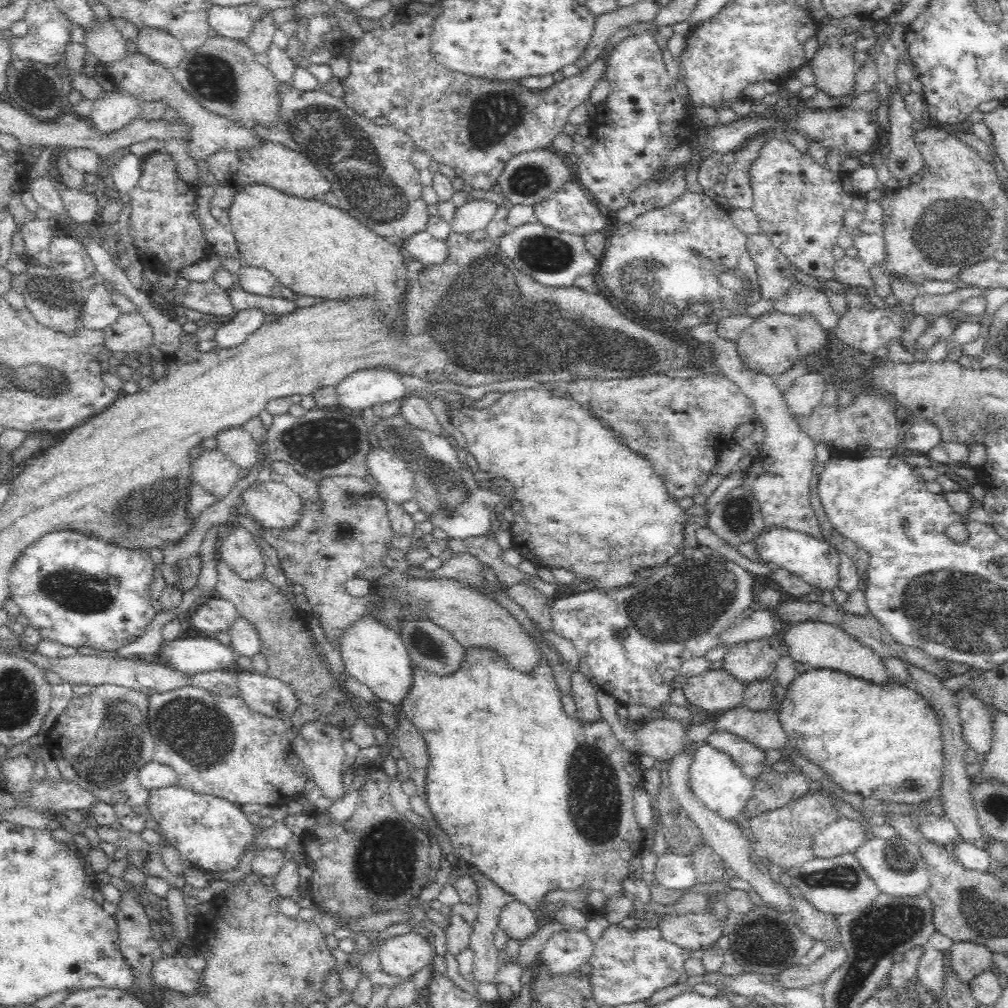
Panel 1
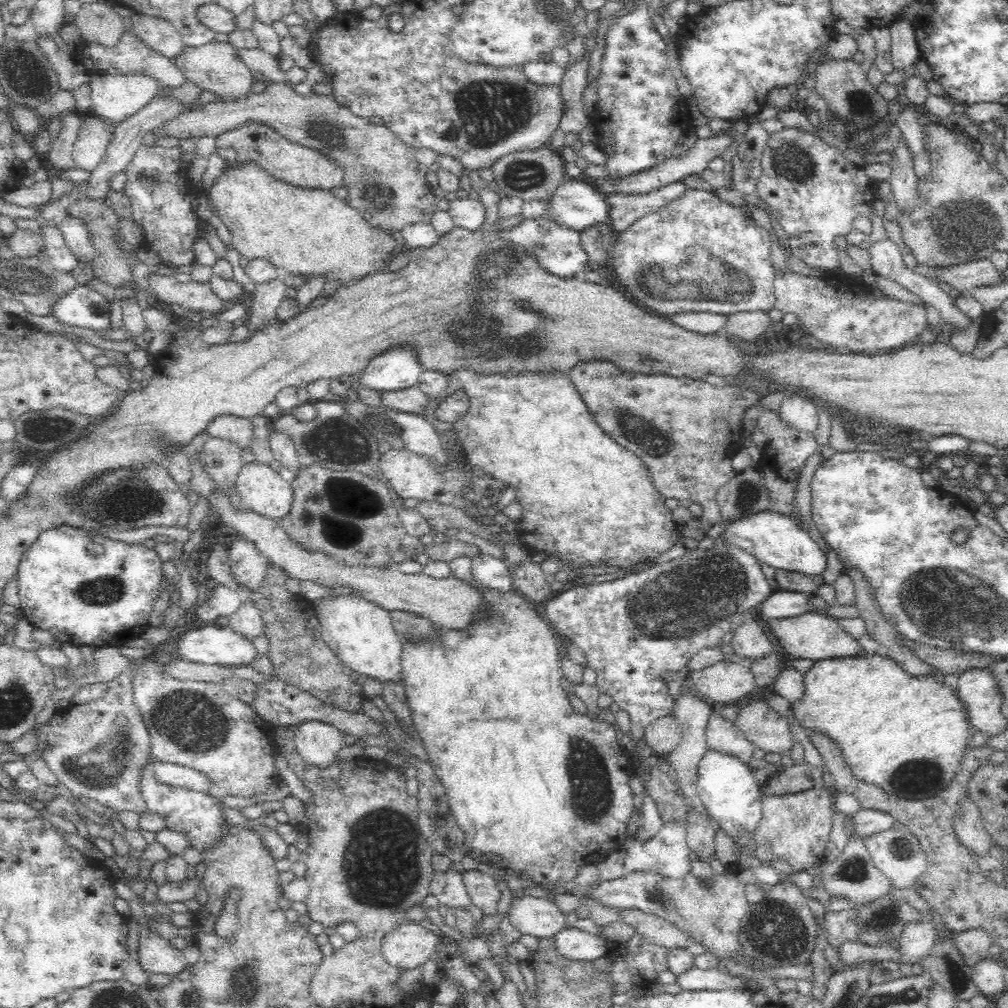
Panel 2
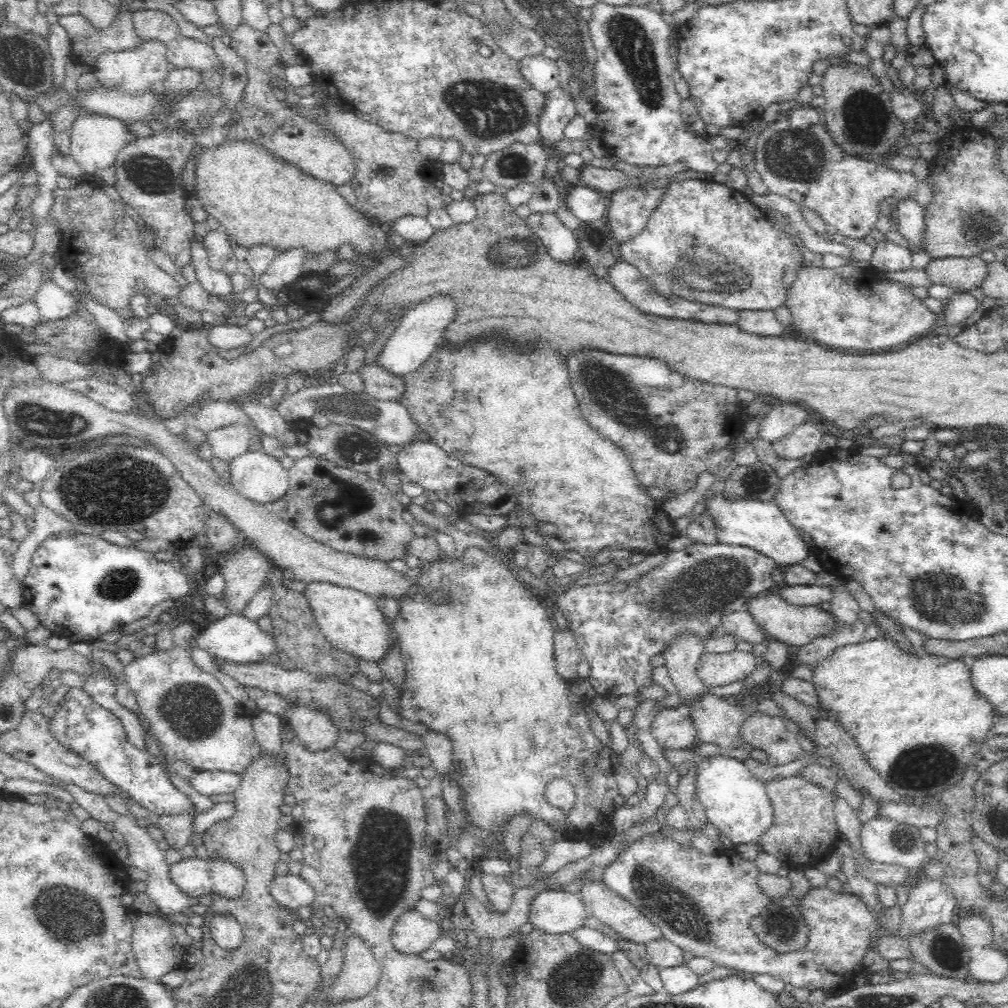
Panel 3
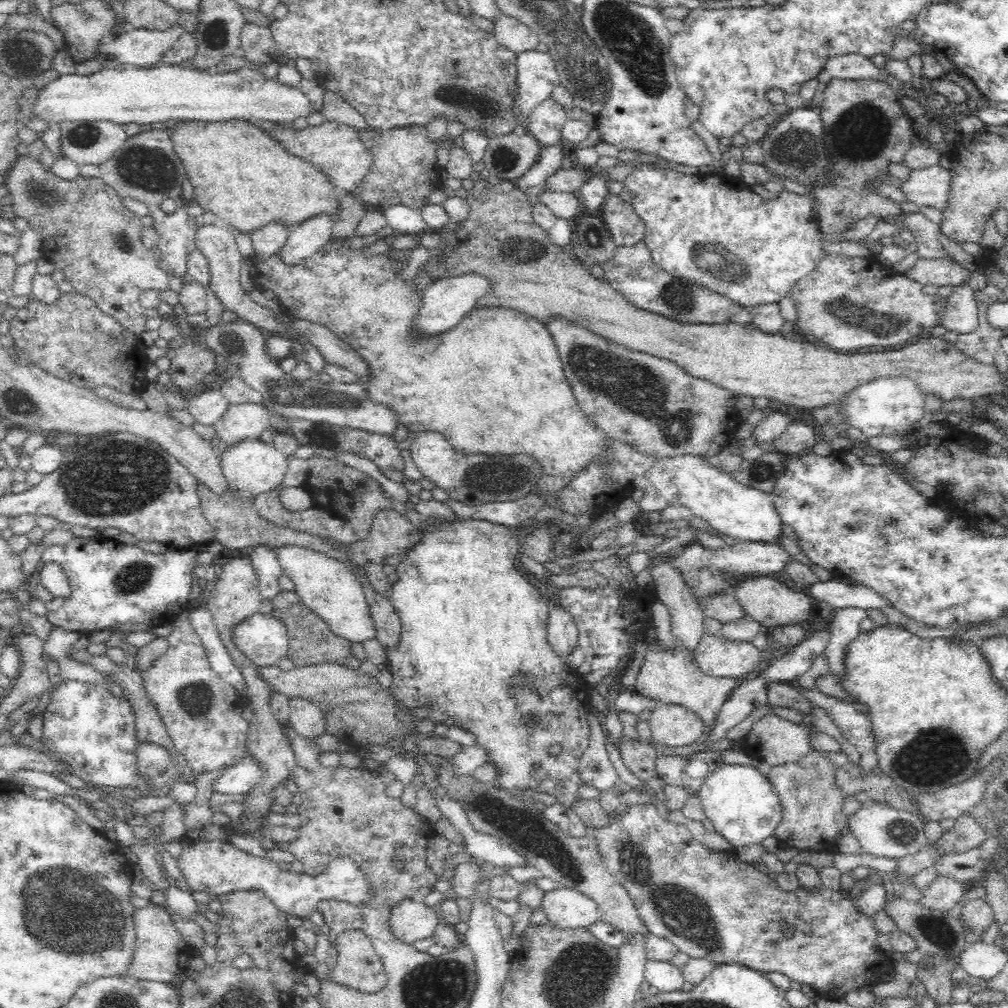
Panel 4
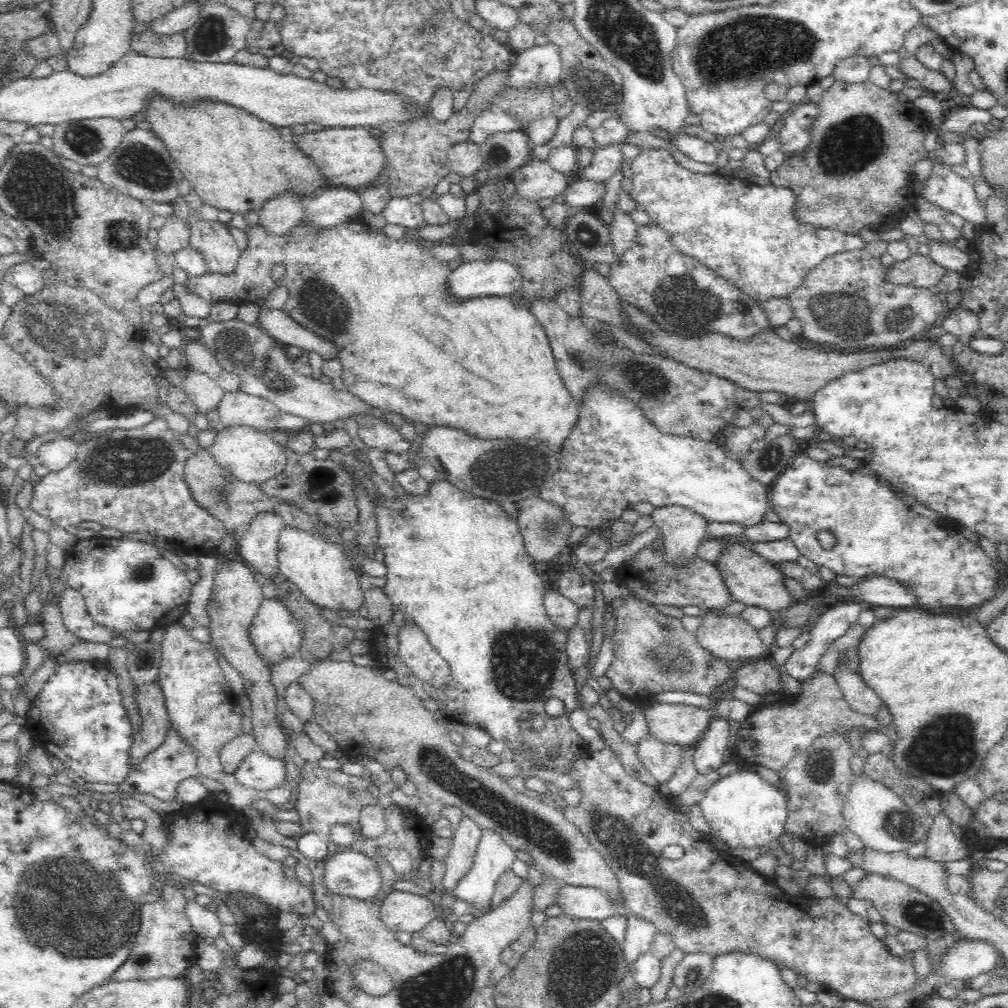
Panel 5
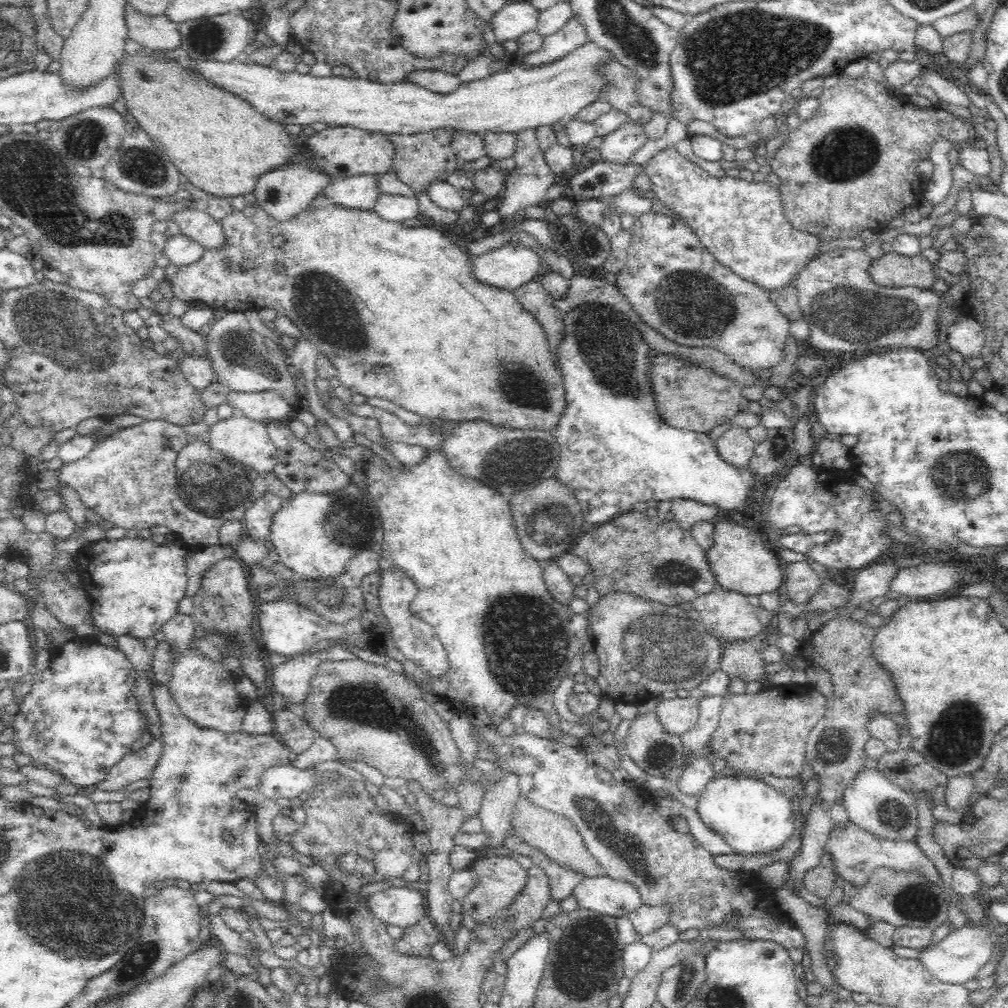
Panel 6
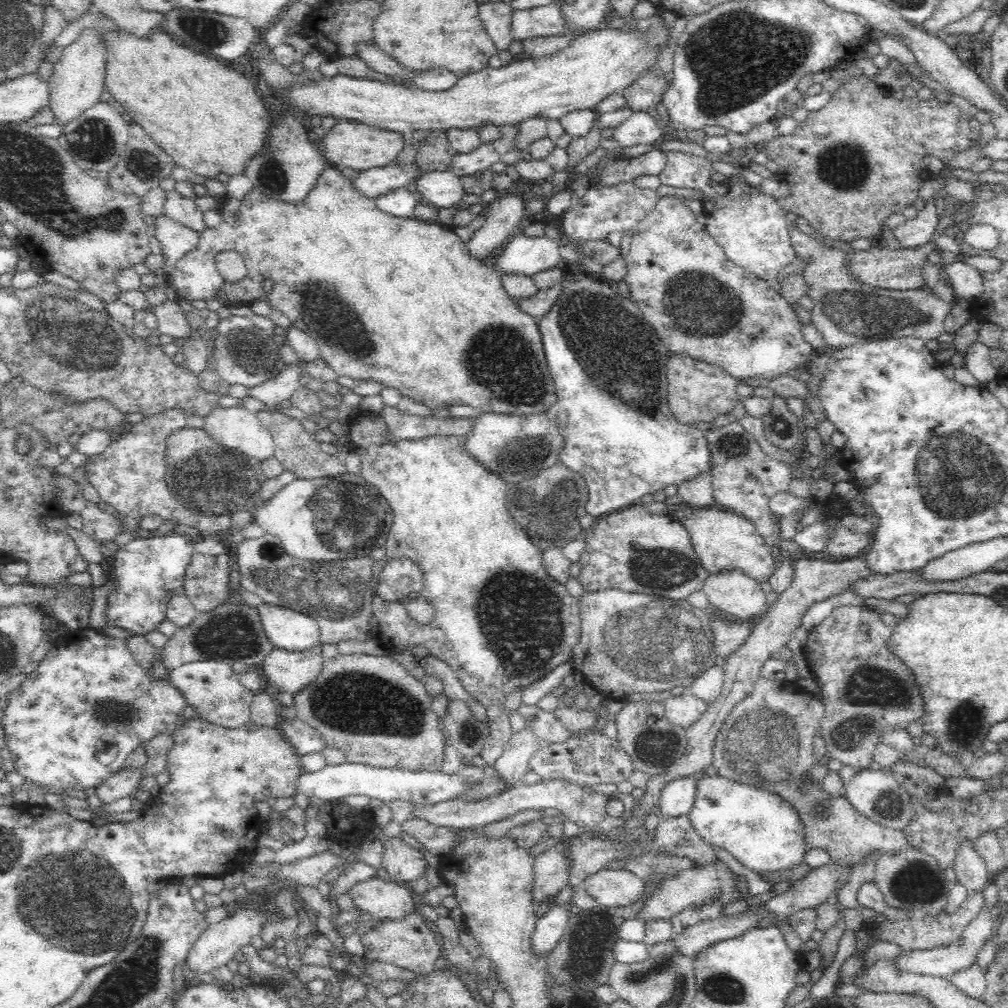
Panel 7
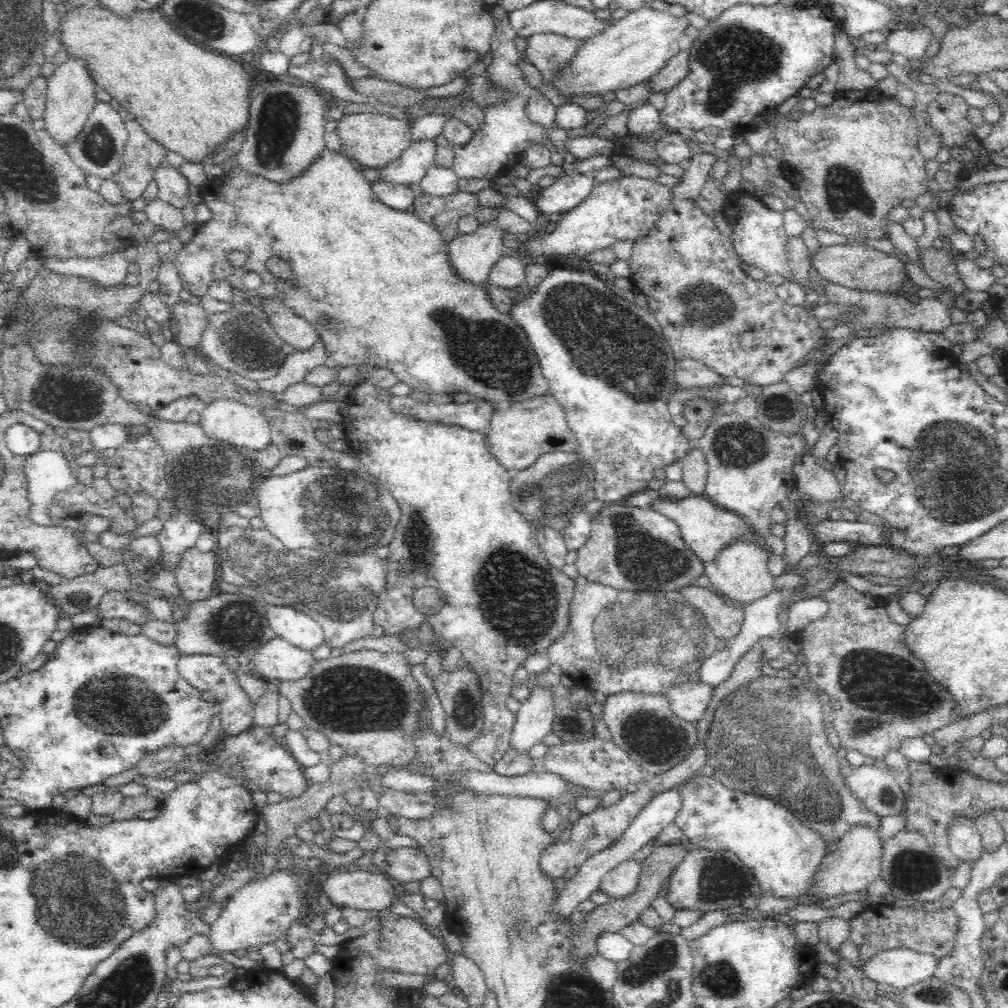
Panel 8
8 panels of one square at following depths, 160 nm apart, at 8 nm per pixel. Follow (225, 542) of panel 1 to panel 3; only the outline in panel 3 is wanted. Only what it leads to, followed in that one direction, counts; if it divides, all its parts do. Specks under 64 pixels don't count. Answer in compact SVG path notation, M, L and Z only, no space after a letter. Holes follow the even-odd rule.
M239 544L231 553L223 559L222 570L226 583L226 600L221 603L228 608L229 614L238 614L245 607L245 604L264 586L267 572L272 567L269 559L259 552L253 545Z

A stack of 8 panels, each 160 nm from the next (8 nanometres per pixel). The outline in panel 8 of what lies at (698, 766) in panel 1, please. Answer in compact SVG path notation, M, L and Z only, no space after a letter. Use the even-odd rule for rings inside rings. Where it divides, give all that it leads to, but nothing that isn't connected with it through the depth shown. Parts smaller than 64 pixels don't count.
M712 773L692 775L678 788L682 808L672 824L676 824L694 845L734 852L746 867L751 868L762 894L802 901L811 906L823 903L812 893L812 888L814 875L824 857L831 853L830 844L804 826L792 812L768 797L726 788Z

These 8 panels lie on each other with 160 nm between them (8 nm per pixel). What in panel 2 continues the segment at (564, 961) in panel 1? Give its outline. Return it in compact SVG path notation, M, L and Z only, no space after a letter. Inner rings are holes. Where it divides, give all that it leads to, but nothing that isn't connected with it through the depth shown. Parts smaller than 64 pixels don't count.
M566 926L551 936L555 954L568 960L591 962L606 956L609 943L598 935L590 934L581 929Z

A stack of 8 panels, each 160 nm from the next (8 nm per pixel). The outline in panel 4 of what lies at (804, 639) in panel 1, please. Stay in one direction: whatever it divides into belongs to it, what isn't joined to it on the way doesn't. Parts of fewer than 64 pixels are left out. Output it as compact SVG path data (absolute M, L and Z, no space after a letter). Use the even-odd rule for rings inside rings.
M760 576L760 578L744 580L740 582L740 586L736 586L735 597L747 617L754 619L765 631L778 626L792 626L792 624L809 625L814 616L816 602L813 598L807 593L796 591L778 576Z

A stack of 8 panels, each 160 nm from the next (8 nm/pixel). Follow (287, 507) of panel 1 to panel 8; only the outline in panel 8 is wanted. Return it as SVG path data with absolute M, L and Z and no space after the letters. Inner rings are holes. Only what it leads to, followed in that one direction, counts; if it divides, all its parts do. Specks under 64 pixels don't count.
M217 399L210 403L199 410L199 426L210 438L226 441L237 447L248 447L255 451L262 450L270 444L271 434L268 422L258 409L232 399Z

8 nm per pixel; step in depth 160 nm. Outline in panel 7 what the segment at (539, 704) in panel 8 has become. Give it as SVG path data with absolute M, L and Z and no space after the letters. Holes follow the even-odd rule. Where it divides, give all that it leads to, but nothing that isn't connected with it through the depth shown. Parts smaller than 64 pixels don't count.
M529 727L513 732L504 752L493 764L496 777L504 785L502 793L522 789L524 774L529 771L530 758L538 749L538 738L531 733Z

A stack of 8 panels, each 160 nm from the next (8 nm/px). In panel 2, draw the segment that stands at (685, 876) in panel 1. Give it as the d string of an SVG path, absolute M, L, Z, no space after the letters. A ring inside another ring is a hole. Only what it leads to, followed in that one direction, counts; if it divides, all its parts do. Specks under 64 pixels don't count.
M667 823L646 843L638 842L636 836L626 843L626 856L624 857L624 874L637 870L646 874L657 874L662 878L682 878L692 872L690 866L690 849L685 838L687 829L678 823Z

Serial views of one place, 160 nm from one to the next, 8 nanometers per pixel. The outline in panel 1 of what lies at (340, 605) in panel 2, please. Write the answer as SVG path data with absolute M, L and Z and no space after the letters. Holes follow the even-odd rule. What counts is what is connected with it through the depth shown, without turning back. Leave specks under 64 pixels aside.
M363 615L342 638L341 660L349 676L372 690L374 698L400 707L412 688L413 660L402 639Z

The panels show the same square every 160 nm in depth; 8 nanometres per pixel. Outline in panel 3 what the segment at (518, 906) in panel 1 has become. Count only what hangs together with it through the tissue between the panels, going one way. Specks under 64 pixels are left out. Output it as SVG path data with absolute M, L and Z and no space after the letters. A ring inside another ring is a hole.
M546 888L530 900L526 920L536 930L562 934L584 925L588 914L579 894Z

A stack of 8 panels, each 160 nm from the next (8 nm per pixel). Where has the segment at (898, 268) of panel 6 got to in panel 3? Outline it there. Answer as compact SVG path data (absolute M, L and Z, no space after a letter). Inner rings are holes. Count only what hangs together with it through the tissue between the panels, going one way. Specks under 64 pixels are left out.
M945 257L930 260L924 269L932 285L945 285L955 293L968 293L980 287L989 272L988 263L980 257Z

